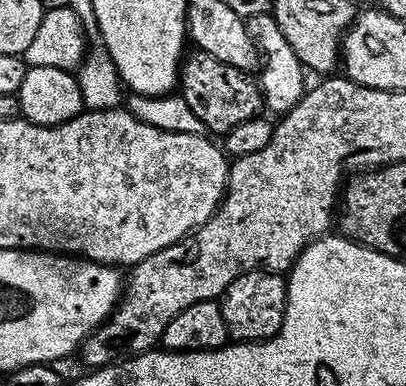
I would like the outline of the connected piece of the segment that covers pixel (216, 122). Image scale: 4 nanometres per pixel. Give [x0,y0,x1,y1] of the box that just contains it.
[178,51,261,135]

